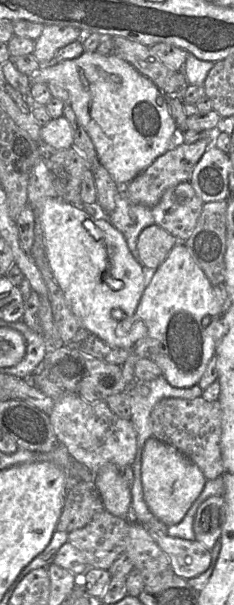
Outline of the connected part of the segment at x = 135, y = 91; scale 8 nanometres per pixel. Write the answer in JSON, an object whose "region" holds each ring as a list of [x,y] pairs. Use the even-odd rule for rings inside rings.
{"region":[[[84,52],[77,58],[58,62],[53,66],[40,67],[29,79],[31,85],[55,82],[68,91],[71,106],[90,136],[99,162],[119,186],[125,186],[156,158],[173,148],[178,138],[178,129],[171,116],[167,96],[150,79],[116,55],[103,56],[97,52]]]}

